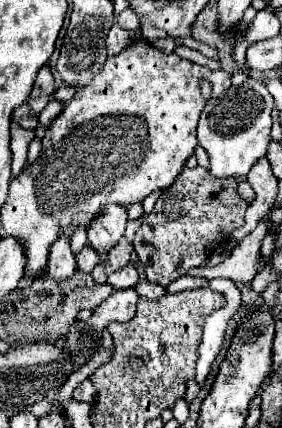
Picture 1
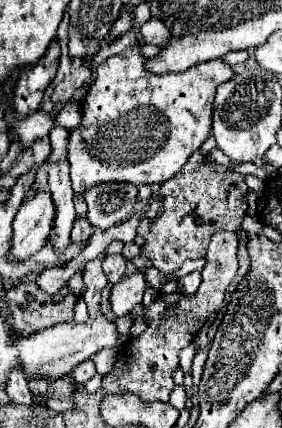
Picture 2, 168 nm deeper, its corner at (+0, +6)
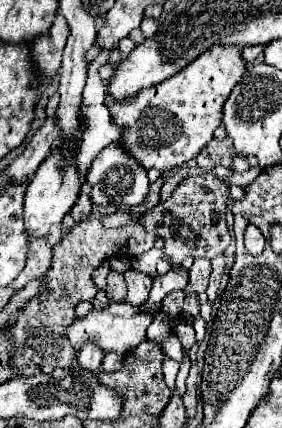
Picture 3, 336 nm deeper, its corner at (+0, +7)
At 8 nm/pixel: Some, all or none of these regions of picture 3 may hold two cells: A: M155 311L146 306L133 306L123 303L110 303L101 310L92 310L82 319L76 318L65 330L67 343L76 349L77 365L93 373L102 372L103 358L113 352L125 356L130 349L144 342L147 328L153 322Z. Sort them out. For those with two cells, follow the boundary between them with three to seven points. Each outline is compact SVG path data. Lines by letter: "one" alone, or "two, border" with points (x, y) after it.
A: two, border (77, 351), (86, 342), (91, 342), (105, 354)

